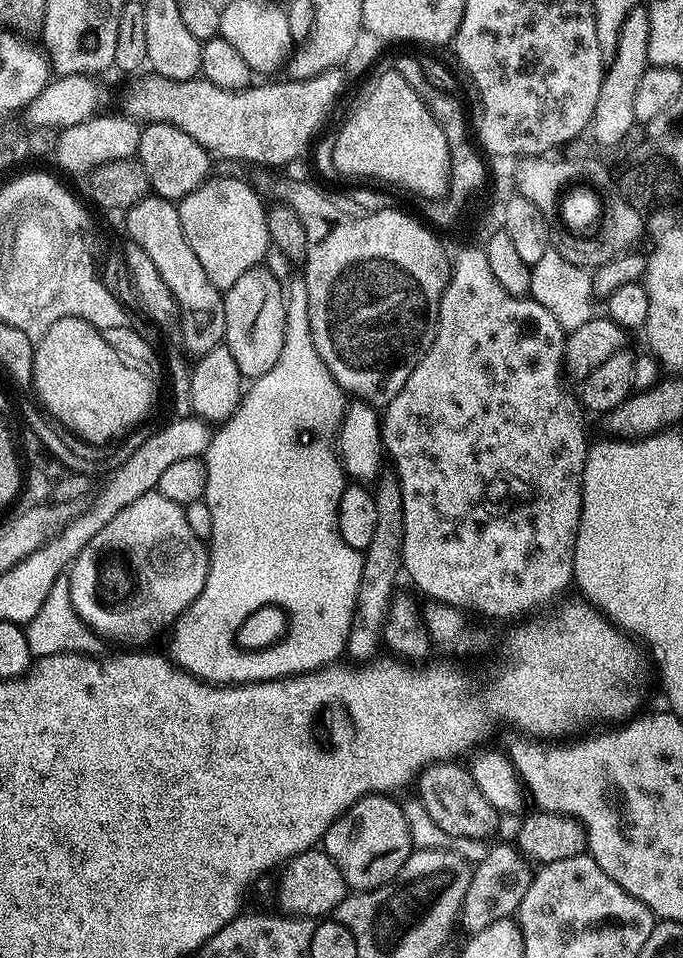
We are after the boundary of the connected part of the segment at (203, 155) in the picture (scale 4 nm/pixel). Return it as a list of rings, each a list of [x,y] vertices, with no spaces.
[[[145,123],[140,130],[140,150],[138,158],[148,175],[149,189],[163,200],[179,202],[181,198],[195,191],[209,179],[213,161],[210,154],[190,134],[182,134],[178,126]]]

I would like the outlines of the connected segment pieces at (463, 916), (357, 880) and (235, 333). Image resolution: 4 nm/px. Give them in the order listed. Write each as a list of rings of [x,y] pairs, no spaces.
[[[511,843],[508,844],[498,844],[490,849],[481,858],[480,864],[478,860],[473,869],[470,890],[466,892],[458,921],[459,927],[465,928],[465,933],[471,934],[478,930],[486,930],[486,926],[491,926],[499,920],[515,917],[519,913],[520,903],[530,886],[534,868],[521,855],[519,848]]]
[[[369,794],[363,796],[354,806],[347,808],[336,821],[326,830],[322,841],[322,850],[338,866],[344,881],[349,889],[358,892],[367,892],[369,888],[377,888],[386,882],[390,882],[402,870],[406,858],[414,850],[410,826],[406,826],[406,814],[399,803],[392,801],[388,794]]]
[[[268,266],[251,268],[238,278],[234,286],[223,293],[224,298],[224,338],[223,343],[228,345],[230,354],[234,354],[234,362],[238,362],[238,370],[241,377],[255,378],[266,374],[266,370],[274,367],[278,362],[278,354],[282,354],[282,338],[286,330],[286,288]]]

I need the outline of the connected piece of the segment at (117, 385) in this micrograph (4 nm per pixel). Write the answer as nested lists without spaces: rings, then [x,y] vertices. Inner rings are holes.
[[[64,316],[47,330],[45,337],[35,345],[33,354],[34,392],[39,403],[53,421],[61,420],[72,431],[73,437],[86,444],[111,445],[132,431],[152,408],[153,377],[138,374],[122,363],[122,358],[110,350],[103,331],[73,316]]]

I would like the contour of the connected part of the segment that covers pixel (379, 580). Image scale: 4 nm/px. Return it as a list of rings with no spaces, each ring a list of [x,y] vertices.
[[[395,475],[386,476],[379,481],[380,486],[374,490],[378,506],[378,523],[374,529],[374,539],[371,540],[368,548],[363,549],[362,582],[358,582],[358,602],[354,610],[354,618],[350,622],[346,649],[347,659],[352,659],[349,660],[352,662],[358,662],[354,660],[372,662],[377,659],[376,651],[381,651],[384,642],[386,618],[390,614],[390,606],[397,595],[396,583],[399,582],[400,576],[402,580],[404,567],[402,494],[400,493],[400,483],[396,480]]]

